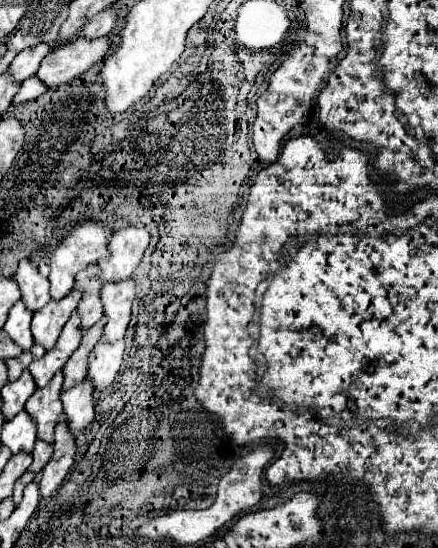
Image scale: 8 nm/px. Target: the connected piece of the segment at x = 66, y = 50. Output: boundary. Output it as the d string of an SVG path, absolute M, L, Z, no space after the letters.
M80 38L70 46L60 48L60 52L50 52L38 70L38 78L44 80L48 86L66 84L78 76L82 76L88 68L96 62L102 62L110 52L110 38Z

